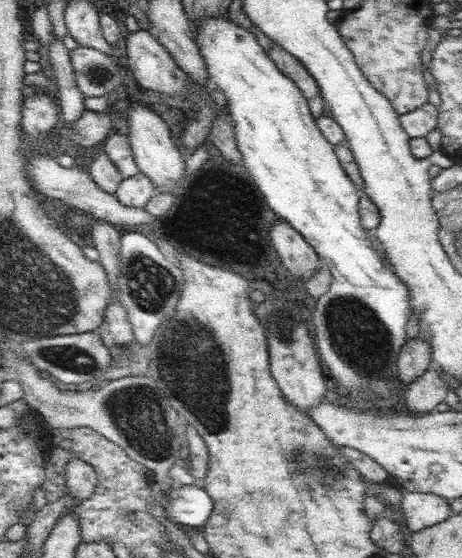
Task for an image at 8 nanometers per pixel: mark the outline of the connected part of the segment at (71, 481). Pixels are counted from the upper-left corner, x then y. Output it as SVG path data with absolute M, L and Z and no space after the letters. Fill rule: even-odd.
M76 456L71 458L65 468L68 491L76 501L89 499L97 485L97 474L91 464Z

